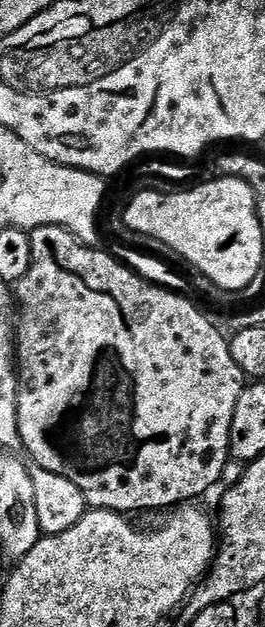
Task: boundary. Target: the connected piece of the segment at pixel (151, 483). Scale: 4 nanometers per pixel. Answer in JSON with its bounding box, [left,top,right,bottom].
[16,227,244,513]

